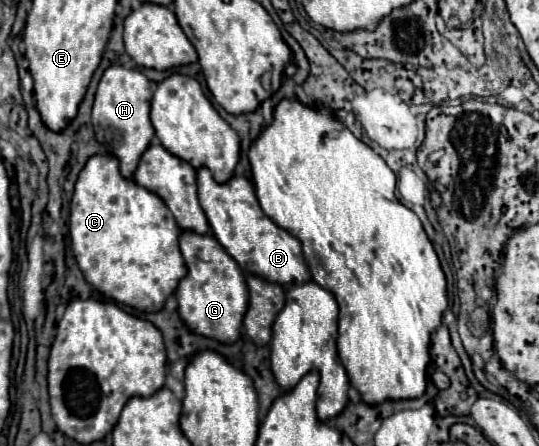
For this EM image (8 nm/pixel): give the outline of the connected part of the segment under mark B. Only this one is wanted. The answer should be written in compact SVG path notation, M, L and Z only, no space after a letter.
M208 168L196 172L198 180L198 200L206 212L208 224L216 240L226 248L226 252L238 262L244 272L264 276L276 284L304 284L310 280L310 270L306 266L300 240L290 232L280 228L272 218L268 218L254 194L254 186L246 176L232 176L228 182L220 184L212 178Z

